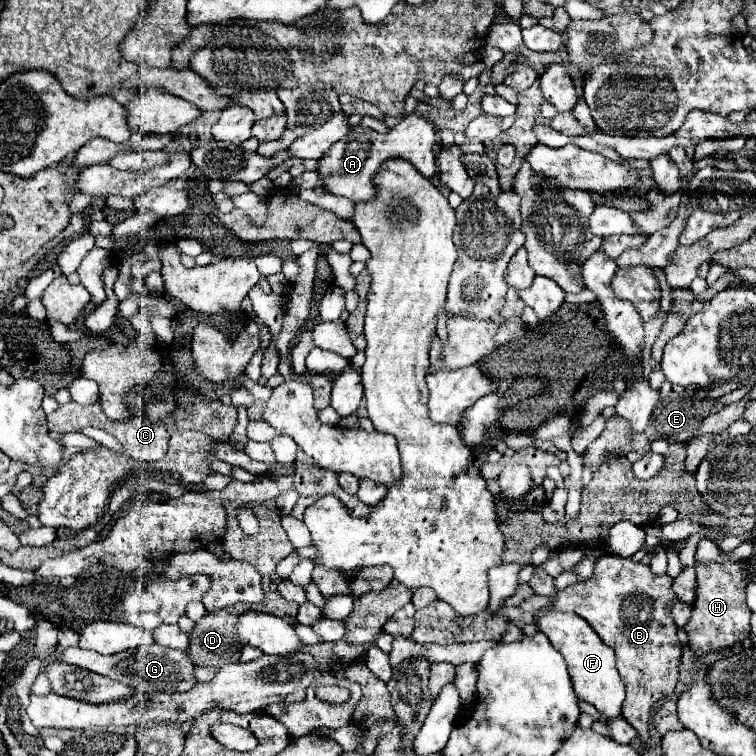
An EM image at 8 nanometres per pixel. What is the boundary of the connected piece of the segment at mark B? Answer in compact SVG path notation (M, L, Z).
M604 554L594 568L594 574L580 584L568 586L556 594L554 610L576 612L596 630L606 646L616 652L616 668L626 686L626 700L622 704L622 718L638 732L644 748L648 748L648 720L652 706L668 698L678 682L678 662L682 644L676 636L676 624L666 614L664 606L676 600L670 590L670 576L654 576L648 566L632 558Z

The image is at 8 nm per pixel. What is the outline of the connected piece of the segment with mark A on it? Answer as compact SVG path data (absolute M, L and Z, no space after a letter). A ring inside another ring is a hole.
M416 112L406 116L398 126L394 126L390 131L372 140L340 140L332 144L332 148L326 152L322 160L318 160L318 172L322 178L322 188L330 194L336 196L346 196L352 202L370 202L376 198L376 186L372 184L374 174L378 168L390 160L390 158L404 158L410 164L416 166L420 174L424 174L428 180L438 176L438 166L436 166L436 156L434 156L433 146L436 140L436 132L432 124L418 116Z

